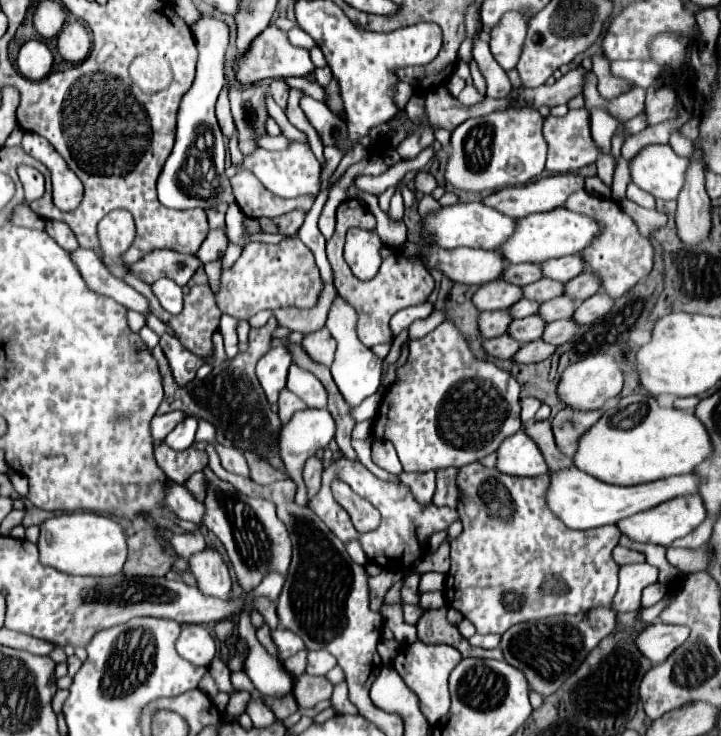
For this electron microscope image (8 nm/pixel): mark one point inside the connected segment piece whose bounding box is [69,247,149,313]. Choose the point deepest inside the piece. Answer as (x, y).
(98, 278)

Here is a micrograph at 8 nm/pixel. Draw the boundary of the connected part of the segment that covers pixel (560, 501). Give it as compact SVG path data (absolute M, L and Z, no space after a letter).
M567 467L559 471L551 471L551 481L545 493L547 507L555 517L559 517L567 527L571 529L593 529L601 525L615 523L623 517L631 517L643 509L651 509L663 501L669 501L675 495L687 495L687 493L697 493L699 489L699 477L695 475L677 475L677 477L667 477L643 485L633 485L633 487L619 487L619 485L609 485L603 483L577 467Z

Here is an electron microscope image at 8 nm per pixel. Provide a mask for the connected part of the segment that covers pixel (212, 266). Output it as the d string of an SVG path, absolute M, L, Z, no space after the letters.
M217 259L217 261L211 261L211 263L205 263L205 273L207 273L207 277L209 277L209 285L215 285L215 283L219 283L221 265L223 265L223 261L221 261L221 259Z

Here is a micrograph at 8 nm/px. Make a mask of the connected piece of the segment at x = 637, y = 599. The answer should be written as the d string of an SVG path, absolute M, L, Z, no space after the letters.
M649 563L623 565L619 569L619 589L611 599L611 607L617 613L637 611L641 607L641 591L647 585L657 583L659 569Z

